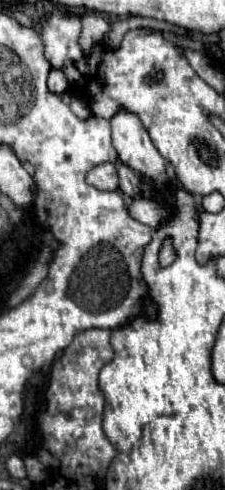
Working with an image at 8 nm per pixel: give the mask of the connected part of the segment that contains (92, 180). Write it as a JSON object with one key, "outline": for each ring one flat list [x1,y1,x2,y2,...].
{"outline":[[98,164,88,172,88,184,96,186,98,190,118,190,118,170,114,164]]}

